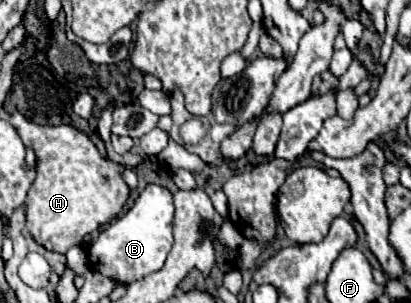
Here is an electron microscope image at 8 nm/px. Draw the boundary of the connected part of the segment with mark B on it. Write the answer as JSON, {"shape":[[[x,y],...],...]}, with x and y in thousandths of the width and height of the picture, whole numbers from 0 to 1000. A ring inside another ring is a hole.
{"shape":[[[360,607],[331,653],[326,680],[277,733],[268,733],[214,825],[214,858],[243,904],[316,937],[370,898],[384,898],[418,818],[423,673],[418,640],[380,607]]]}

